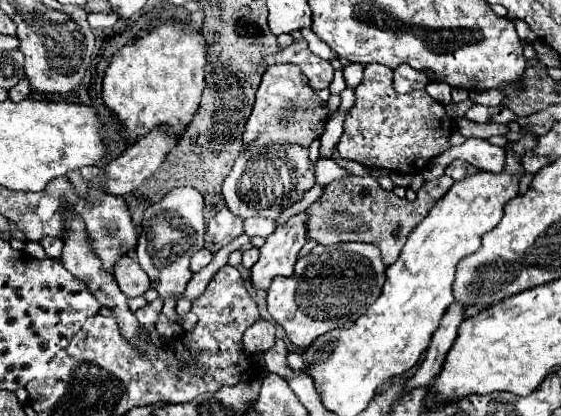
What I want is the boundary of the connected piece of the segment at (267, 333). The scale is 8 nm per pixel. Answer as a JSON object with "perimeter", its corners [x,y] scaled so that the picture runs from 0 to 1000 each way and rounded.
{"perimeter":[[[460,769],[453,774],[431,808],[431,841],[435,851],[460,851],[460,846],[474,846],[488,832],[488,779],[474,774],[474,769]]]}

